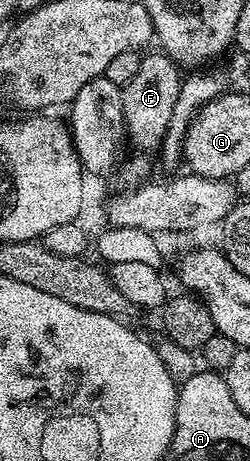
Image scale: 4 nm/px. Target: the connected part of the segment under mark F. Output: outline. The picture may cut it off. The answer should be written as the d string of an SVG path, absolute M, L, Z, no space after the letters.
M148 51L143 56L141 70L127 84L122 85L123 93L123 127L126 139L139 152L158 153L163 146L163 139L169 130L169 118L173 118L173 105L177 103L180 65L176 64L166 52Z

